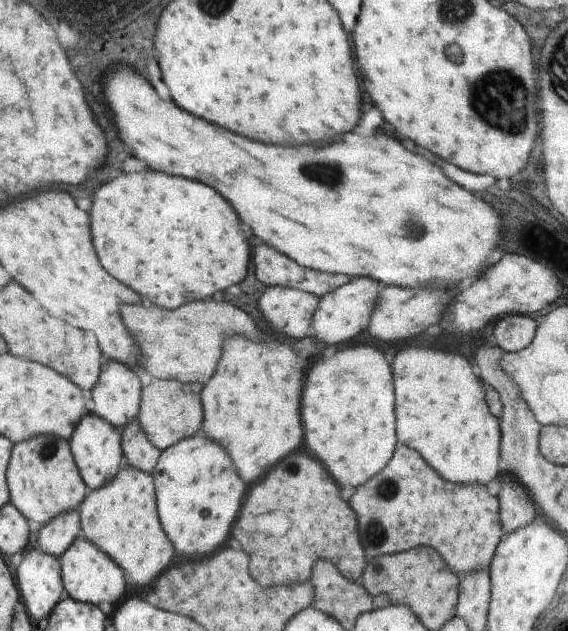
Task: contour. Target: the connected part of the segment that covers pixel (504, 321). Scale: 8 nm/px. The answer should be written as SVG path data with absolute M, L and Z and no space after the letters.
M507 315L502 317L494 327L494 341L504 353L518 352L525 349L534 340L536 321L524 315Z

